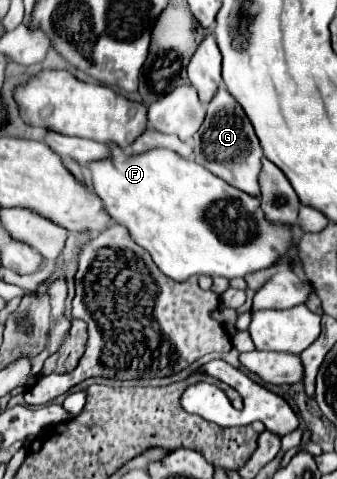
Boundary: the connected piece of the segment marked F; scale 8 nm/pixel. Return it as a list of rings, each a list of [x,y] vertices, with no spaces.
[[[111,144],[111,158],[91,162],[87,168],[91,172],[93,192],[103,200],[107,214],[117,224],[125,226],[133,242],[145,248],[159,270],[173,280],[187,280],[193,274],[235,278],[269,268],[277,260],[289,262],[287,254],[293,248],[293,236],[301,232],[299,226],[287,228],[269,224],[259,206],[259,198],[229,186],[207,168],[181,158],[167,148],[155,148],[143,154],[125,154],[123,148]]]

